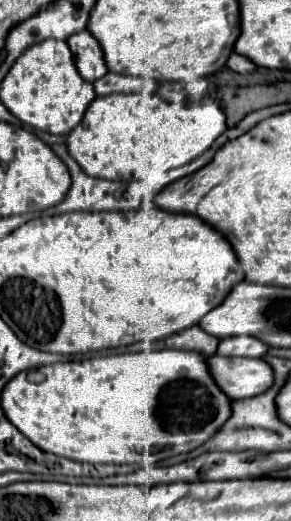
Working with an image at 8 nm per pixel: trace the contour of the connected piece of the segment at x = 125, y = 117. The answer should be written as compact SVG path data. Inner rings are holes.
M108 94L96 96L86 110L84 120L68 134L70 156L96 178L108 180L142 180L148 176L148 160L152 160L152 148L160 148L160 160L192 160L192 156L204 154L212 142L226 130L226 118L216 104L182 104L166 102L158 94Z

